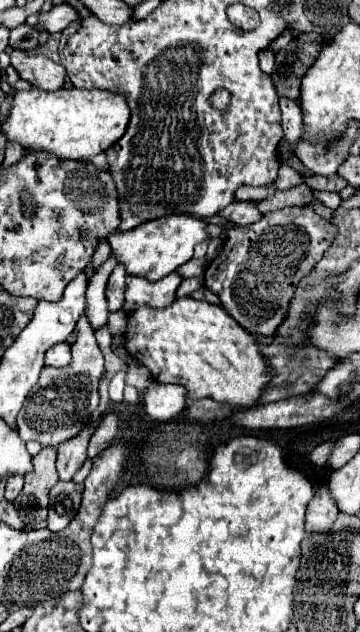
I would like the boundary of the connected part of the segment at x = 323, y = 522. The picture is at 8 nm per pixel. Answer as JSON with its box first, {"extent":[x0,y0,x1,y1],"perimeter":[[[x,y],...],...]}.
{"extent":[305,485,337,533],"perimeter":[[[321,485],[313,499],[307,505],[307,515],[305,515],[305,531],[307,533],[327,533],[335,519],[337,519],[337,503],[329,493],[327,485]]]}

